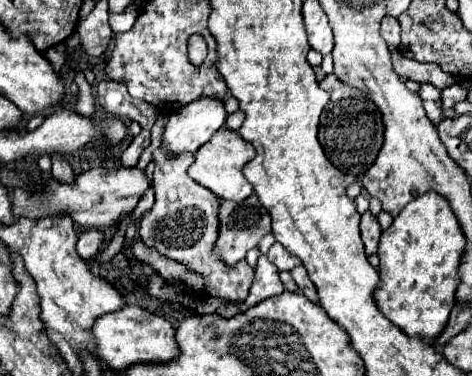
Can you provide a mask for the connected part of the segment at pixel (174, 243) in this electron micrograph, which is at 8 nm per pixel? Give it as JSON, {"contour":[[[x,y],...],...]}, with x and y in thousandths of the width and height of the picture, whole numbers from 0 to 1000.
{"contour":[[[343,394],[331,399],[326,410],[326,431],[335,436],[326,452],[331,537],[297,590],[301,644],[318,660],[331,660],[343,681],[394,702],[403,718],[428,729],[436,739],[436,782],[466,787],[479,798],[517,798],[538,745],[538,713],[530,713],[517,691],[508,691],[500,707],[475,707],[475,697],[458,686],[449,644],[458,644],[466,532],[441,500],[424,489],[415,495],[415,484],[398,473],[394,452],[407,436],[407,420],[411,410],[398,404],[356,410]]]}

